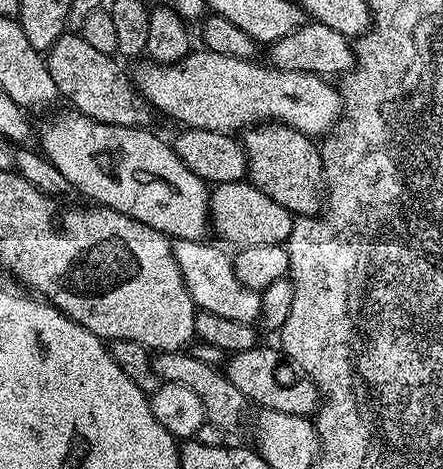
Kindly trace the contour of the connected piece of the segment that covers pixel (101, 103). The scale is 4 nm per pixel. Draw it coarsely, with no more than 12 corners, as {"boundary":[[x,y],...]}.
{"boundary":[[79,33],[46,53],[57,96],[94,121],[147,128],[154,108]]}

